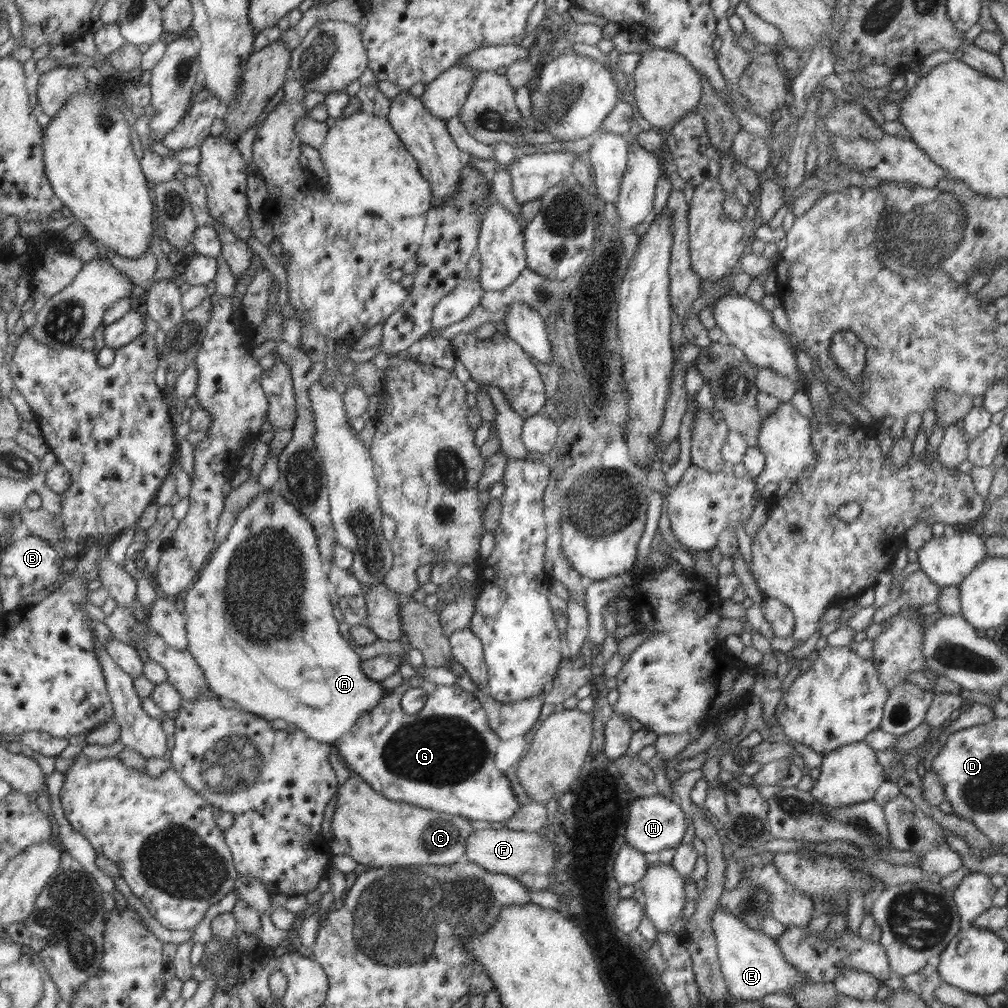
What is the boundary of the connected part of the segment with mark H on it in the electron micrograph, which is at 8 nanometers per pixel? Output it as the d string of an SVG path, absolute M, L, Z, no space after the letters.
M659 794L649 798L638 798L630 806L630 818L626 828L626 844L644 854L676 848L682 844L686 822L681 806Z

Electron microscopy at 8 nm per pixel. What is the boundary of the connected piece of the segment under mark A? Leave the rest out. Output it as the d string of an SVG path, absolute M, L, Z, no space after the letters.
M260 490L254 500L238 514L226 540L216 545L216 552L212 554L209 563L203 566L196 580L186 590L184 612L188 639L187 651L194 656L198 666L204 671L209 690L222 698L238 702L239 708L270 722L282 718L287 723L296 724L298 729L303 730L310 738L316 739L318 742L334 743L337 738L346 734L357 723L358 718L377 705L386 689L382 689L378 685L378 681L368 678L363 673L362 660L353 649L353 643L346 641L340 635L339 622L332 613L334 605L330 603L329 599L331 590L328 572L322 562L312 524L295 506L290 505L281 496L277 496L274 490L271 492Z

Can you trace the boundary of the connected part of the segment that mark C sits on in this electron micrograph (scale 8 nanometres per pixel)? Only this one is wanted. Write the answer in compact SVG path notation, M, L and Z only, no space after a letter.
M355 773L337 790L336 810L332 816L332 855L349 856L357 863L369 868L390 868L391 866L440 866L450 865L466 856L466 838L474 834L470 820L458 815L422 809L416 805L388 800L384 794L376 793L366 781Z

